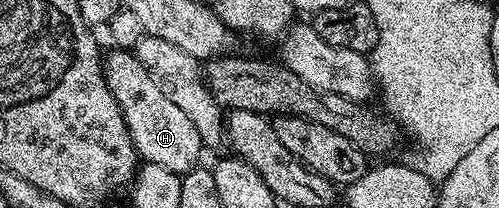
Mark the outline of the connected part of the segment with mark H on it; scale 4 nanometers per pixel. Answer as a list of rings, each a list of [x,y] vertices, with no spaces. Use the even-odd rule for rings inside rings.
[[[113,49],[110,52],[103,59],[105,80],[123,113],[138,156],[144,162],[163,165],[163,169],[171,169],[179,176],[192,171],[198,166],[200,159],[197,158],[203,152],[199,129],[195,129],[187,113],[183,113],[183,109],[179,109],[179,105],[175,105],[163,93],[163,89],[151,77],[151,73],[143,69],[132,50]]]

